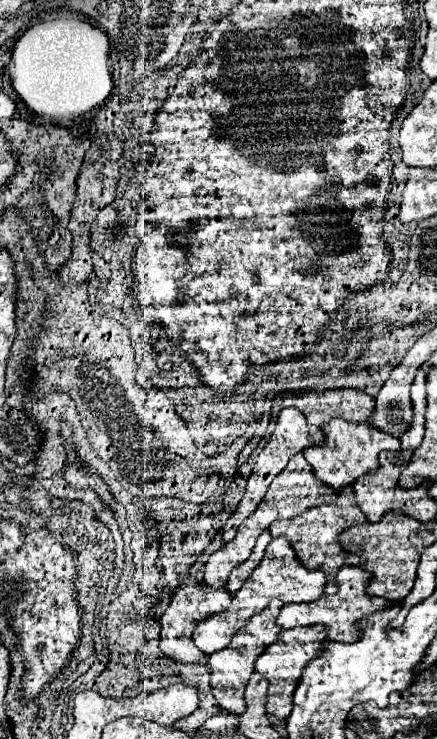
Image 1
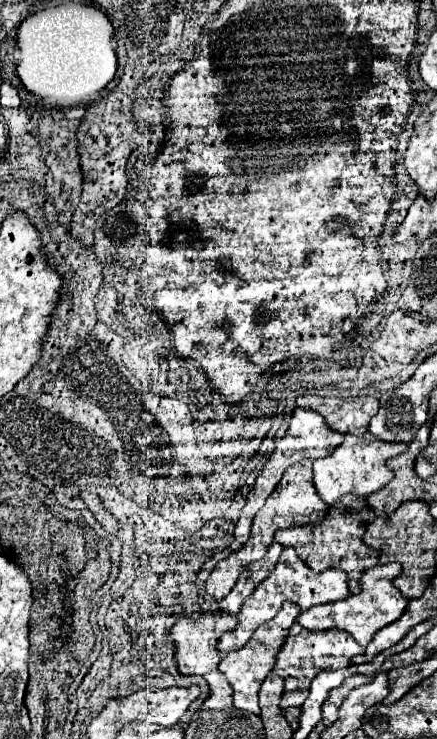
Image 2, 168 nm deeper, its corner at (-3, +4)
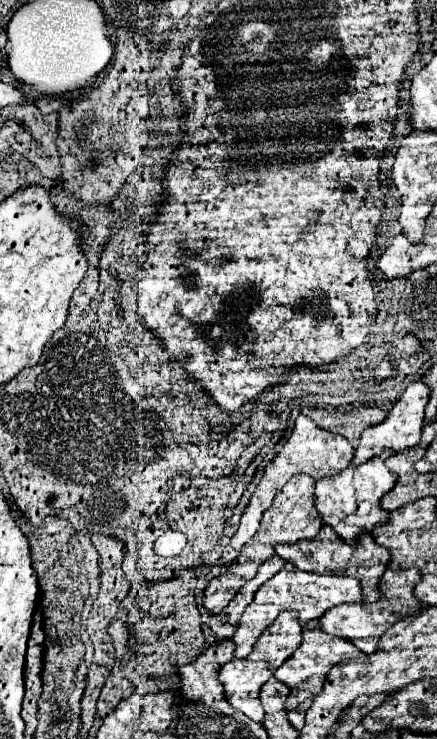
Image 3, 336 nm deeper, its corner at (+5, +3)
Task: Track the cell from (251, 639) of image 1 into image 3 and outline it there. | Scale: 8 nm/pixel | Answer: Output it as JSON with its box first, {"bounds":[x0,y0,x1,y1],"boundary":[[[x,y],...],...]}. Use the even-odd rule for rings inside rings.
{"bounds":[218,612,302,722],"boundary":[[[282,612],[274,620],[274,624],[256,640],[254,650],[248,658],[244,658],[244,660],[234,658],[232,662],[228,662],[220,668],[218,678],[224,686],[224,698],[236,710],[246,714],[254,722],[262,722],[264,720],[264,710],[260,706],[260,688],[264,686],[264,682],[268,682],[272,678],[276,668],[280,668],[284,664],[284,660],[288,660],[294,654],[294,650],[300,646],[300,642],[302,642],[302,626],[298,624],[296,612]]]}

